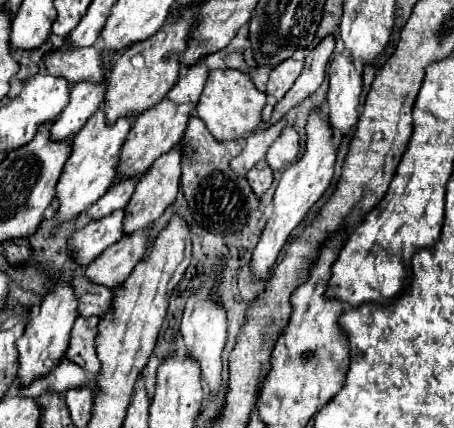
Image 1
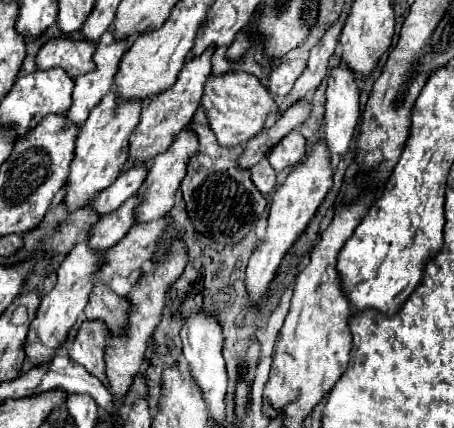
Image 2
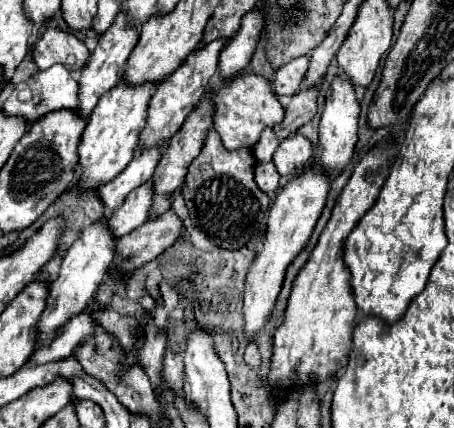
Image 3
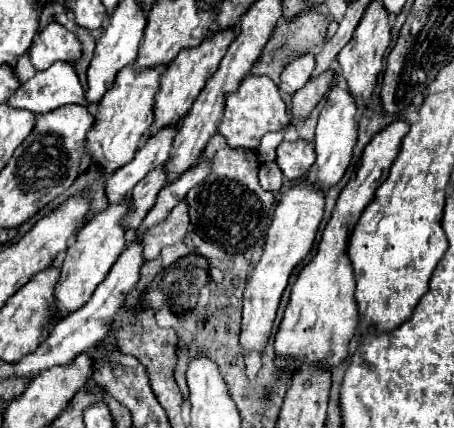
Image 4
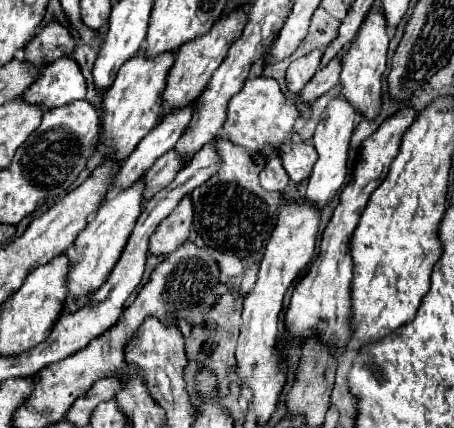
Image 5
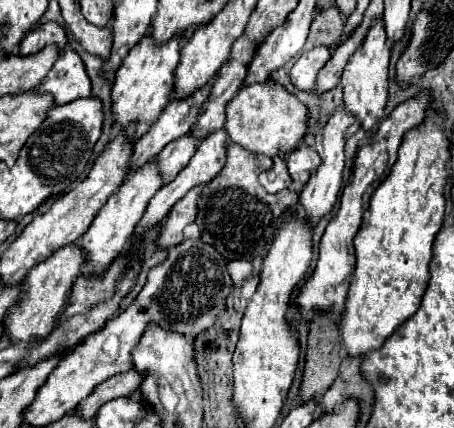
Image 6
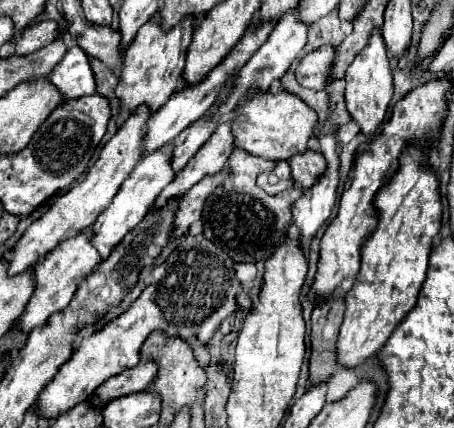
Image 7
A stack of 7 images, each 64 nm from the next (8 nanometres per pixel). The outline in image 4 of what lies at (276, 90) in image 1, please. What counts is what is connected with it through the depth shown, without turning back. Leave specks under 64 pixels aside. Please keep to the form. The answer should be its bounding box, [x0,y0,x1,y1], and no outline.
[280,52,316,94]

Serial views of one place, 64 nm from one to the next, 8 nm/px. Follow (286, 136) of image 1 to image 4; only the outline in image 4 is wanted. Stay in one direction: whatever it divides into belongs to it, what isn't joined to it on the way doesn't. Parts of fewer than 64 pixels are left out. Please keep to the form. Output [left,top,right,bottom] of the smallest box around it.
[276,140,316,180]

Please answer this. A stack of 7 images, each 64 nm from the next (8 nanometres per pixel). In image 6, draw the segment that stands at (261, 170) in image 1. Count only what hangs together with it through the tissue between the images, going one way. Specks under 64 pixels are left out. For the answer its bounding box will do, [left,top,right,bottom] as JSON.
[260,156,292,194]

